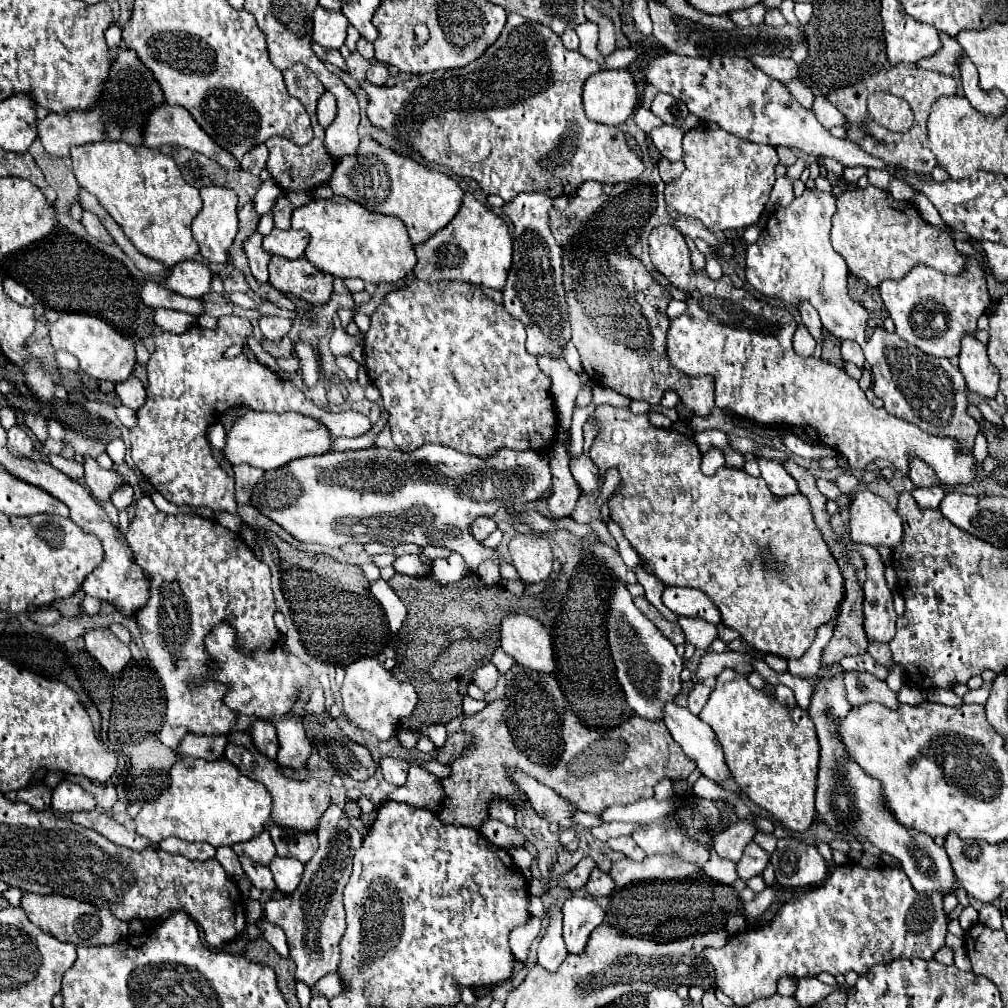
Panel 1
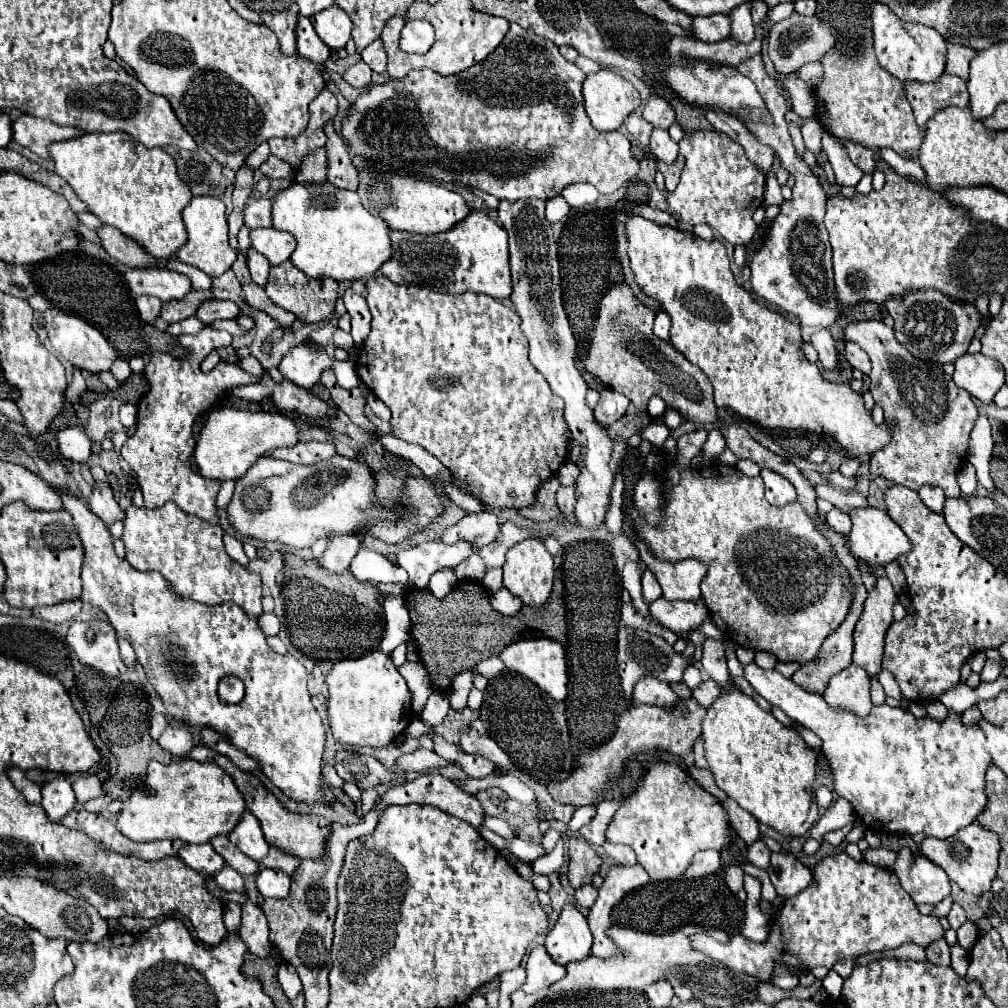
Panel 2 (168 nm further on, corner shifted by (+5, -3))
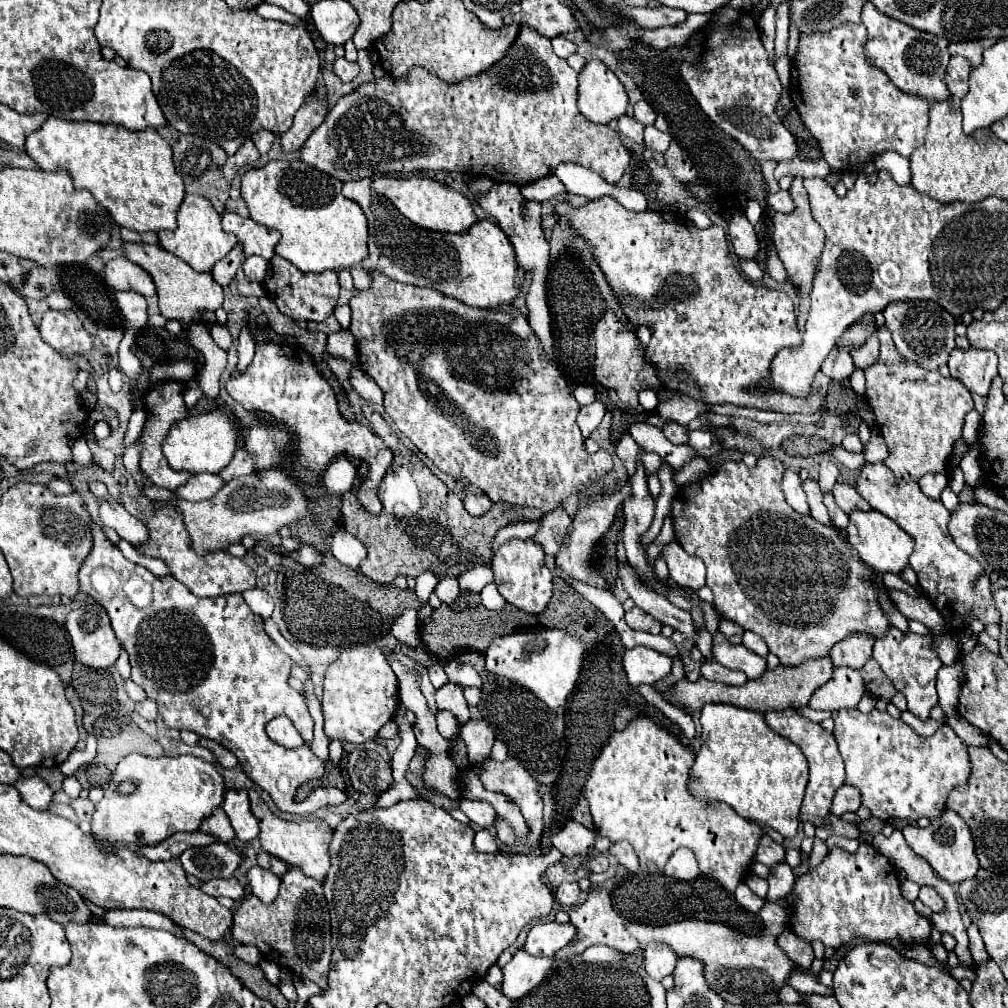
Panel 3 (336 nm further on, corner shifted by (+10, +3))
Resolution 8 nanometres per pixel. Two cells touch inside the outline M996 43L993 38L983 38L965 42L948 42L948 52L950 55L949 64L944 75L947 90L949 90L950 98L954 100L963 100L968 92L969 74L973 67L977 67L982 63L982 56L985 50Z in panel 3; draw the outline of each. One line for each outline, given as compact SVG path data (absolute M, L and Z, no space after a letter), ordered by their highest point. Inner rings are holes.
M983 38L965 42L948 42L948 52L950 56L959 55L967 59L967 62L969 62L973 68L982 63L983 53L995 43L996 40L993 38Z
M959 55L950 56L949 64L944 75L950 98L963 100L968 92L968 80L972 67L967 59Z

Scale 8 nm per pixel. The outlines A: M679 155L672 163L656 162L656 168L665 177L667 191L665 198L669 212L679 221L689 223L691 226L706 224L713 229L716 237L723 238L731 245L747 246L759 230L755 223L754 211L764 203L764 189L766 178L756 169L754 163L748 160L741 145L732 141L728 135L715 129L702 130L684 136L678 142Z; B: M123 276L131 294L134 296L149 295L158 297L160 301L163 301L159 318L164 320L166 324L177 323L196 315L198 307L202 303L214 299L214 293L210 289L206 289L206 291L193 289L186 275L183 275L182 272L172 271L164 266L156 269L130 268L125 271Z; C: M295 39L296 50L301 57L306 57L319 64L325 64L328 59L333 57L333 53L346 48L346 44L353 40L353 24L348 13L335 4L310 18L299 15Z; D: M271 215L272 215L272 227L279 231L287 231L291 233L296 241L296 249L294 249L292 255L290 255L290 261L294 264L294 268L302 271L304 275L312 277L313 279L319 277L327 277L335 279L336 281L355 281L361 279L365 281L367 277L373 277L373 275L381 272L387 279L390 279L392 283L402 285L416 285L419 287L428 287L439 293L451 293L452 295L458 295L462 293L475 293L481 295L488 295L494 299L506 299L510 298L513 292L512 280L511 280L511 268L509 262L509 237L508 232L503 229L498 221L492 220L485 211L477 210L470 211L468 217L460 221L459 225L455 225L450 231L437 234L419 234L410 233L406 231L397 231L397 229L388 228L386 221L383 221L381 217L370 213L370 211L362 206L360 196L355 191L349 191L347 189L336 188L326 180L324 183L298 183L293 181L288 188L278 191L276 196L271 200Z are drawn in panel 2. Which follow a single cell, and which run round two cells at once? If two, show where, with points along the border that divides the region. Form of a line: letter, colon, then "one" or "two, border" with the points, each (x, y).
A: two, border (679, 154), (684, 158), (679, 180), (672, 191), (666, 191)
B: two, border (192, 288), (180, 299), (170, 299), (163, 302)
C: two, border (310, 18), (309, 21), (315, 33), (332, 53)
D: two, border (389, 228), (388, 235), (391, 254), (381, 266), (381, 271)

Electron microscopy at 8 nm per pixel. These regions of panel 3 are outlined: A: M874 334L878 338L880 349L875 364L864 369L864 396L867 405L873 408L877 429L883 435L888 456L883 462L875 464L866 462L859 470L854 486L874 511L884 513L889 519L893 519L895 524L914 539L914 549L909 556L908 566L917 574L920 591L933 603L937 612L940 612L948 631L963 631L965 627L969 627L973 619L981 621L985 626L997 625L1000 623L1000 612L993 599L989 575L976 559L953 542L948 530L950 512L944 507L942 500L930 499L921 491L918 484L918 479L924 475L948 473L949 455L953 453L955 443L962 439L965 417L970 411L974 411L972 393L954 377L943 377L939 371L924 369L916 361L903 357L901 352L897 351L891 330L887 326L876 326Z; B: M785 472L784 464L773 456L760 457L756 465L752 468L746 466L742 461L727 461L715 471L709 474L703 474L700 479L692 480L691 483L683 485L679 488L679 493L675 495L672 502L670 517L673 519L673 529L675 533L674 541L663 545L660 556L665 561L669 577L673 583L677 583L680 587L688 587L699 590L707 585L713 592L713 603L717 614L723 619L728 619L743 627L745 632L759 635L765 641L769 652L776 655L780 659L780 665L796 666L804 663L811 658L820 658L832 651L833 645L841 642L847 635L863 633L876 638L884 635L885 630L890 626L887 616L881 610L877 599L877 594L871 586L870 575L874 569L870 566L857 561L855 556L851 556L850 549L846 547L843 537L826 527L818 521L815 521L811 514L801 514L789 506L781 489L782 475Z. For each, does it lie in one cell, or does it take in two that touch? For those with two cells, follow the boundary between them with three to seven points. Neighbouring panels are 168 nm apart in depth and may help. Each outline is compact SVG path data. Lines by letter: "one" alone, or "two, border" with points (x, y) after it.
A: two, border (882, 462), (902, 481), (914, 480), (917, 482)
B: two, border (676, 539), (688, 554), (696, 555), (703, 561), (706, 584)

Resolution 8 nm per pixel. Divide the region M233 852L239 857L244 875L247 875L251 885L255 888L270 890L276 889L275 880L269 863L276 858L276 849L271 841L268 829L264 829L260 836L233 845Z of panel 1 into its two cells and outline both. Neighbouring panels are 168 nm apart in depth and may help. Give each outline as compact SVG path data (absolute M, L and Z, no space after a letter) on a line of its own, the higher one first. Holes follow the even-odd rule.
M264 829L260 836L233 845L233 852L237 857L247 857L256 864L268 866L276 858L276 849L271 841L268 829Z
M239 857L239 861L241 861L241 867L243 867L244 875L247 875L252 886L260 888L261 891L270 890L273 892L276 889L273 874L268 866L256 864L247 857Z

